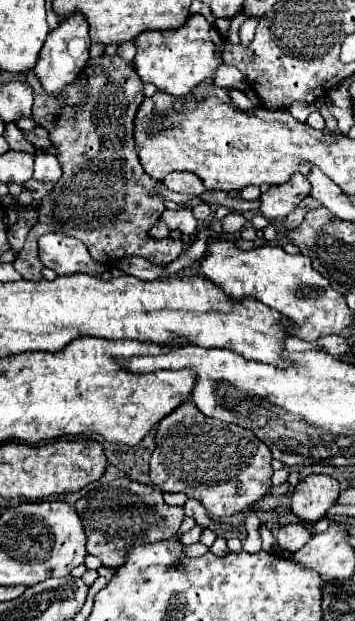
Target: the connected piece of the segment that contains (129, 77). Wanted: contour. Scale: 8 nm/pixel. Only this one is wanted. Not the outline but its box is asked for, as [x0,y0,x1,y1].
[16,54,184,280]

